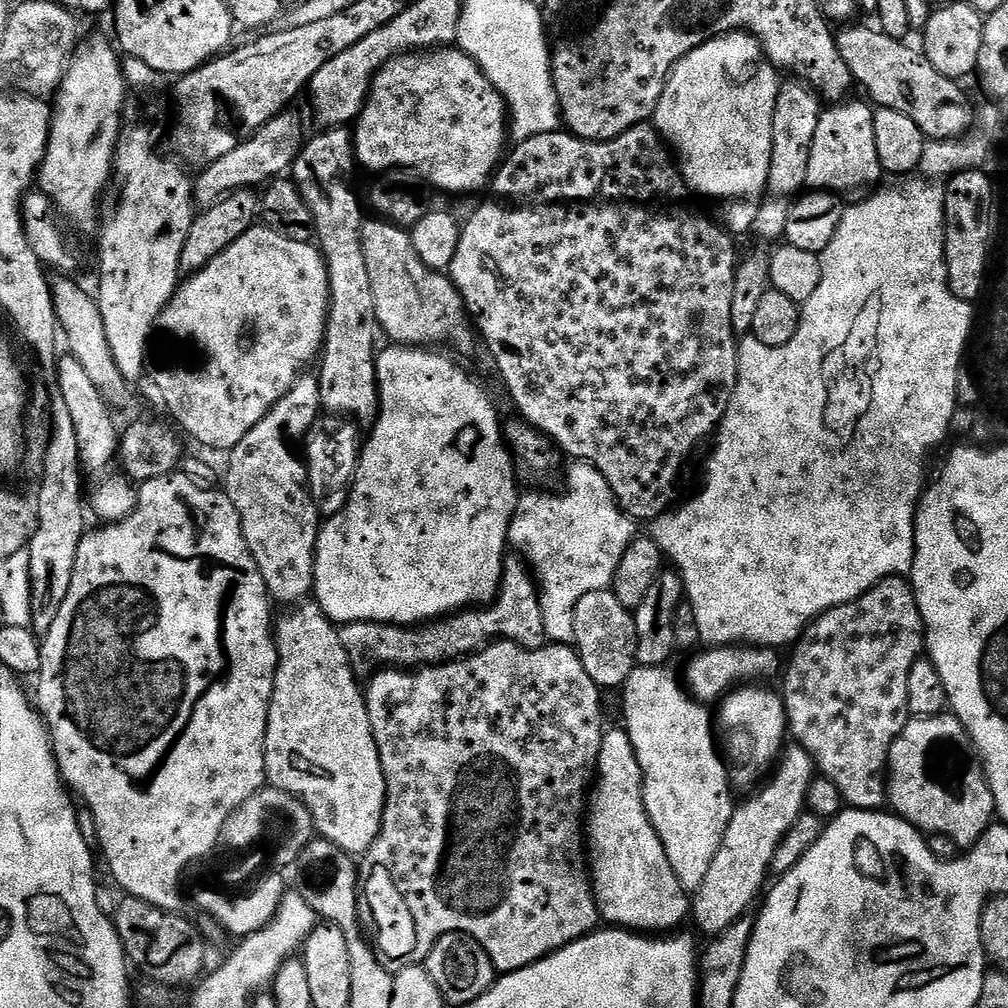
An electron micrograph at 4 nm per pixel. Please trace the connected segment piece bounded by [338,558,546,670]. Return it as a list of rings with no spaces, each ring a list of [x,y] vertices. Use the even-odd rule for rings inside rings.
[[[505,559],[504,575],[499,591],[487,606],[472,606],[423,624],[379,624],[378,622],[350,622],[338,628],[342,650],[357,669],[373,660],[376,666],[391,666],[401,670],[415,670],[471,654],[489,642],[513,640],[523,648],[541,648],[546,642],[543,628],[540,593],[525,561]]]

